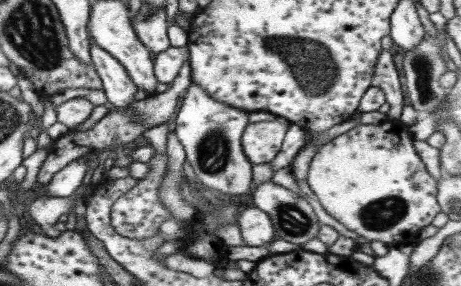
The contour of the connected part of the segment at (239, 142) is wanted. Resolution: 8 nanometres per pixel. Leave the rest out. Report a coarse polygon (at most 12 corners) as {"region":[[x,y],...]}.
{"region":[[189,86],[175,132],[198,181],[252,192],[248,112]]}

